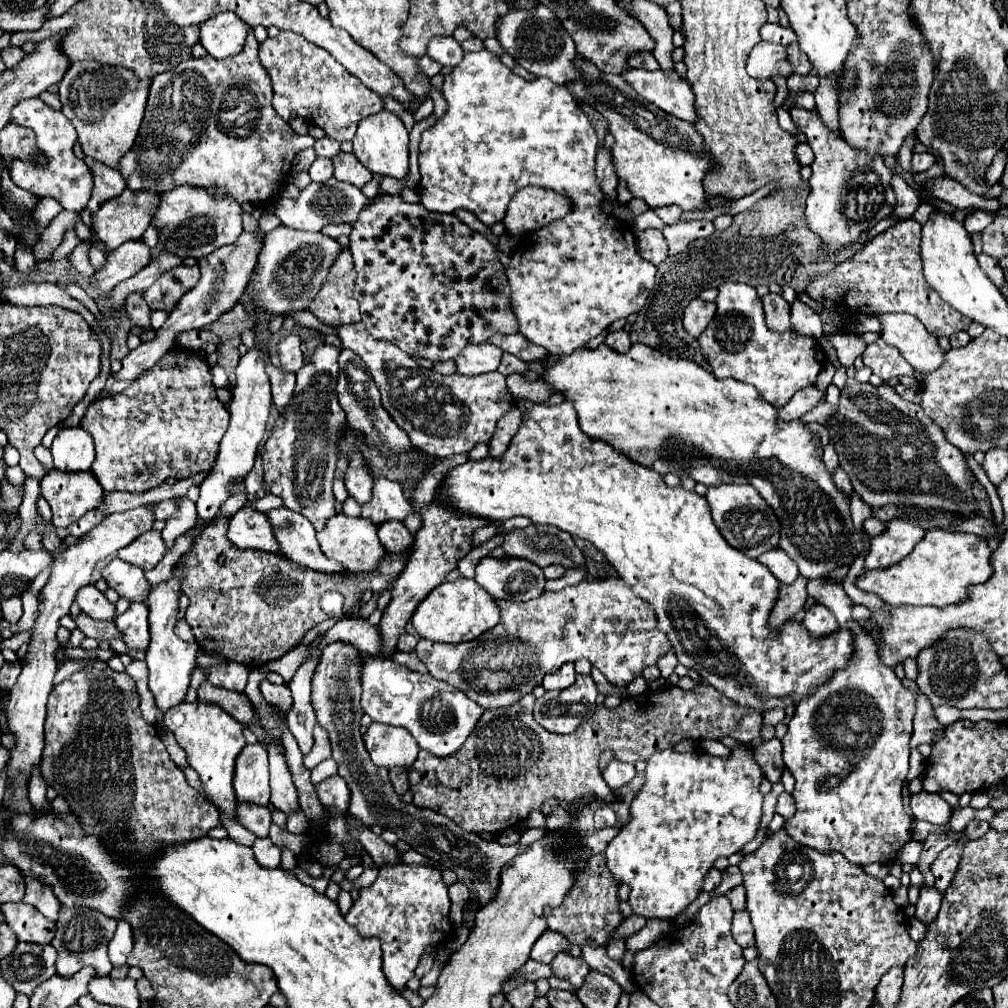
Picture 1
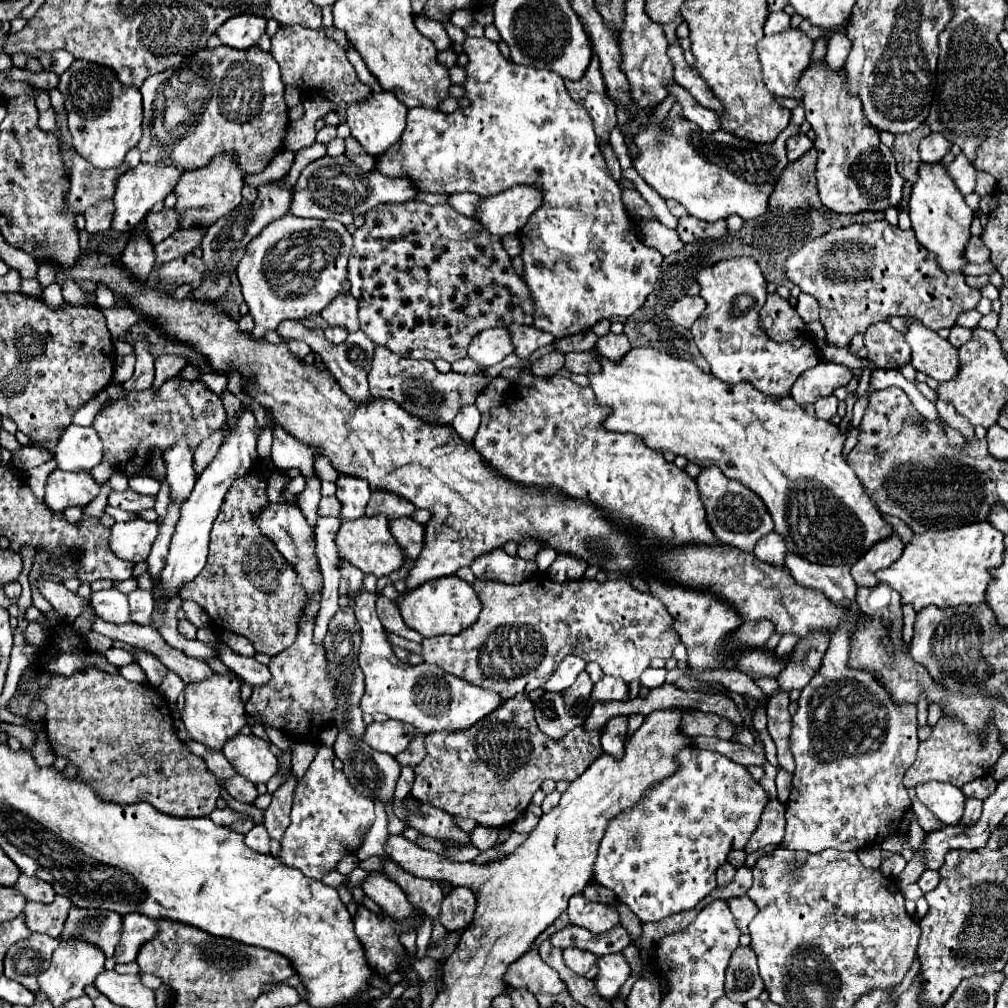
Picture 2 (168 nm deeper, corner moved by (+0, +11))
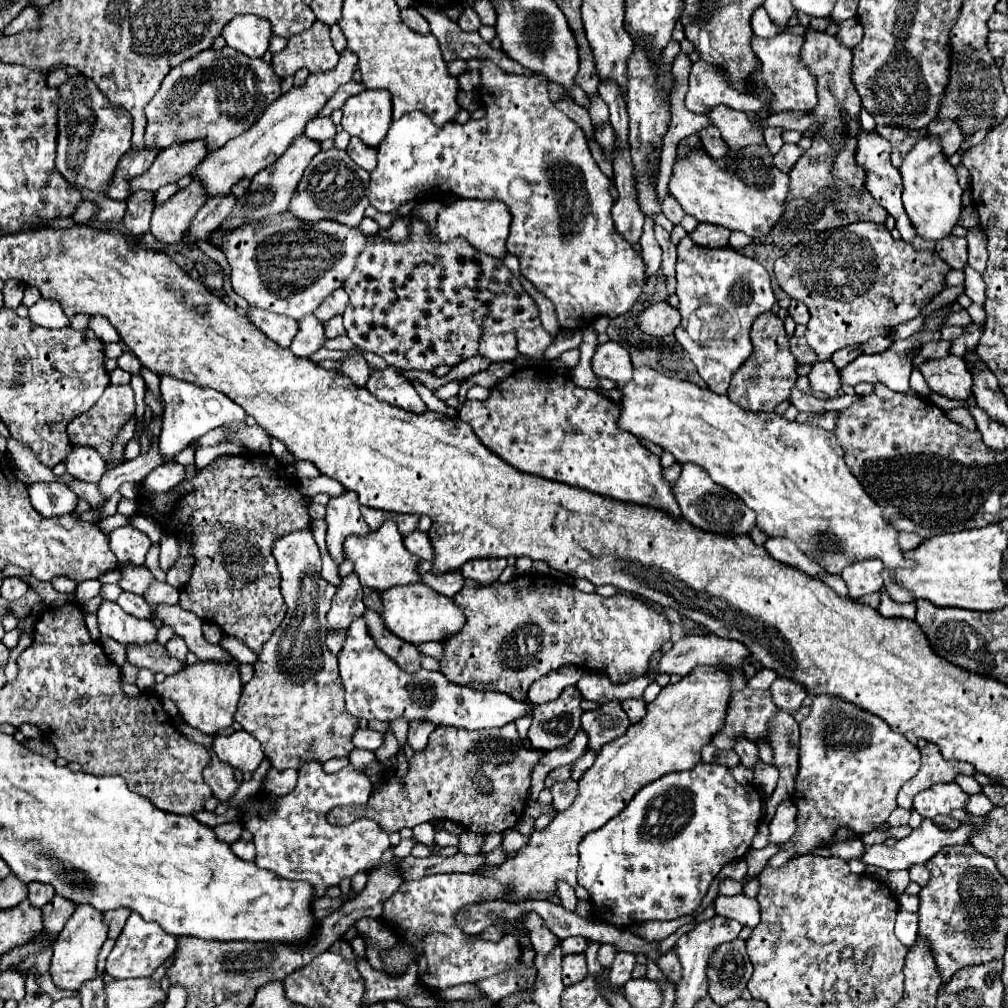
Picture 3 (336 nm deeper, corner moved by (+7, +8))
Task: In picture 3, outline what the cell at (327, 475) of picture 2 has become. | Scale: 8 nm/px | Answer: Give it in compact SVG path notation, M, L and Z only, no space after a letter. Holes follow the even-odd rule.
M296 461L294 469L296 469L296 475L298 475L300 479L314 479L314 477L320 475L318 469L316 469L314 465L310 465L308 461Z

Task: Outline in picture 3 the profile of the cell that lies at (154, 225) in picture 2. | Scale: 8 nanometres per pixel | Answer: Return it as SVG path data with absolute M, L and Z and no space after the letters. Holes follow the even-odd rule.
M192 181L180 189L164 205L158 205L152 215L152 235L162 243L176 243L184 237L190 221L206 203L206 191L200 181Z

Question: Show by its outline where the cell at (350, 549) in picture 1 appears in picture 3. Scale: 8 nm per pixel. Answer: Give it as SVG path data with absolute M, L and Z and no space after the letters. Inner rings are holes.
M386 521L378 531L372 531L366 537L356 537L356 535L348 537L344 543L344 553L346 553L346 559L350 559L356 565L360 583L364 587L372 587L380 593L390 587L396 587L396 585L410 585L410 583L422 581L422 577L418 573L418 565L422 563L422 559L414 557L402 545L402 535L394 521Z

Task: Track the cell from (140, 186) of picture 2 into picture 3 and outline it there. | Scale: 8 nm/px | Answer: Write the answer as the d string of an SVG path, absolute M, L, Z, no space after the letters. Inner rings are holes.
M186 141L182 145L170 145L160 151L160 155L146 173L130 181L130 187L132 191L138 189L156 191L166 183L178 181L184 175L192 175L206 155L208 155L206 141Z

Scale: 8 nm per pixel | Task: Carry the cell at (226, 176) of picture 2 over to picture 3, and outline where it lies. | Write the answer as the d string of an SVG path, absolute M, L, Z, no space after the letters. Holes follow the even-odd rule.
M344 49L340 53L340 61L338 65L328 71L328 73L314 73L310 75L302 85L292 87L290 91L286 91L284 95L278 97L278 101L272 101L272 105L266 107L264 115L240 137L228 141L224 147L212 151L202 165L198 165L194 177L202 183L206 183L206 191L210 197L214 195L228 195L230 187L248 177L252 179L260 169L272 165L288 147L290 143L304 133L304 127L308 121L316 119L318 113L324 109L324 105L328 103L328 99L336 93L336 89L348 81L352 81L354 71L358 69L358 57L354 57L354 53L350 49Z

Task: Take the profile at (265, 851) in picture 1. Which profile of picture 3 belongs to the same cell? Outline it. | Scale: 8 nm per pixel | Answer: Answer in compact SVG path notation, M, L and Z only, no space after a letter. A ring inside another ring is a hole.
M236 841L230 845L232 853L244 861L254 861L254 845L250 841Z

